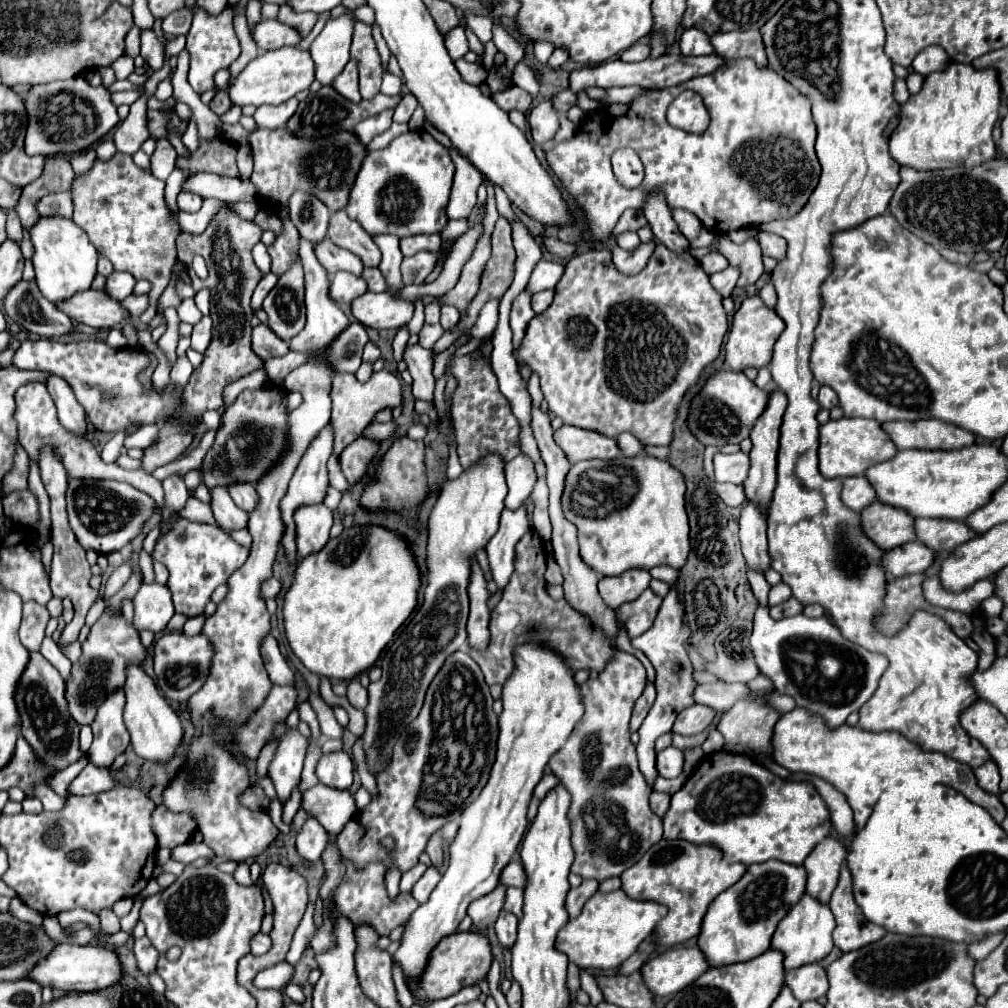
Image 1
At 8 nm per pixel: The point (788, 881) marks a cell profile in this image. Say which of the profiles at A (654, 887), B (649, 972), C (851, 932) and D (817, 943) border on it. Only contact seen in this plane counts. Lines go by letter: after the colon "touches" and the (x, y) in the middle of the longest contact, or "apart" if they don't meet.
A: touches (716, 897)
B: touches (704, 954)
C: apart
D: touches (783, 918)

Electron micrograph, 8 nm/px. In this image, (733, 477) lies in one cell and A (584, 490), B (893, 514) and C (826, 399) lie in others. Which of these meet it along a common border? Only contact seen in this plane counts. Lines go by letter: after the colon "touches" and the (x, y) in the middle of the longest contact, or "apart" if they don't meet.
A: apart
B: apart
C: apart

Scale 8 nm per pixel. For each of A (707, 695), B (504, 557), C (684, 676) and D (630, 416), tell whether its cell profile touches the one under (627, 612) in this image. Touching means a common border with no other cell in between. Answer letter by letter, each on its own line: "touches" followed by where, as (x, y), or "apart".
A: apart
B: apart
C: touches (653, 622)
D: apart

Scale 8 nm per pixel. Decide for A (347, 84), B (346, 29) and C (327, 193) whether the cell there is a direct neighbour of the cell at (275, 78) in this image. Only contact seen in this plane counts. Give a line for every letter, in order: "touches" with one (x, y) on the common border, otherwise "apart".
A: apart
B: touches (314, 63)
C: apart

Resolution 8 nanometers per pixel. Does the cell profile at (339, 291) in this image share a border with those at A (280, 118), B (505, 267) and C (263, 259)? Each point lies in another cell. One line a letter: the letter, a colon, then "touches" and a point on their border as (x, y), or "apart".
A: apart
B: apart
C: apart

